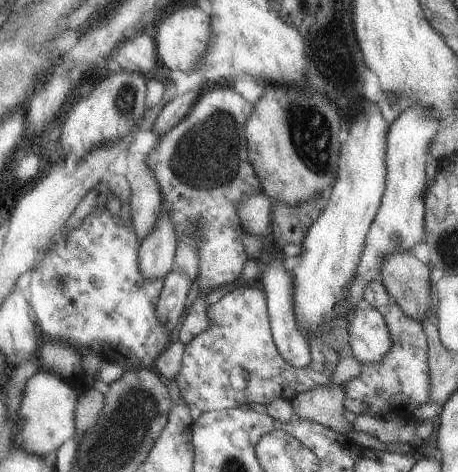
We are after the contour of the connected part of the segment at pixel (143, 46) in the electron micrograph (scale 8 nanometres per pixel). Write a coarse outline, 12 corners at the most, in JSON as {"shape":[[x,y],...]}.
{"shape":[[141,31],[110,53],[121,70],[153,77],[153,37]]}

